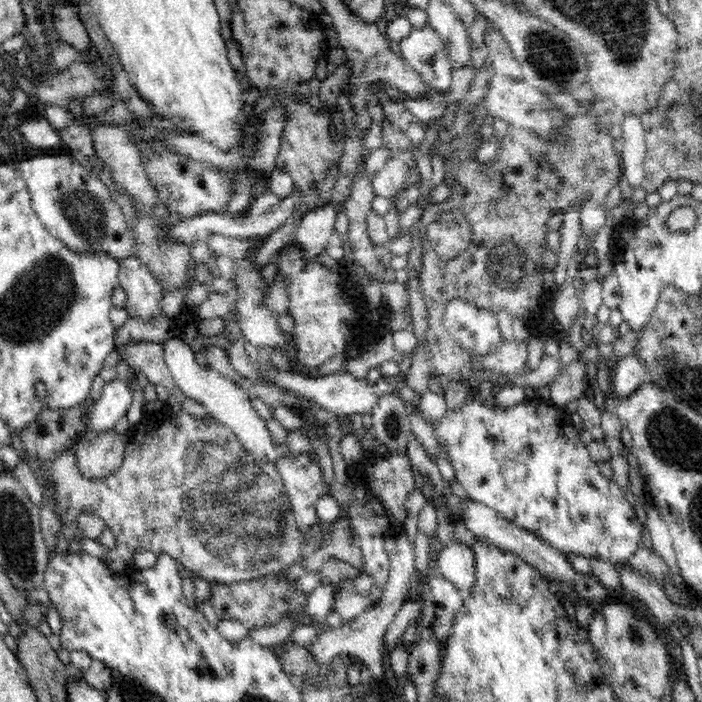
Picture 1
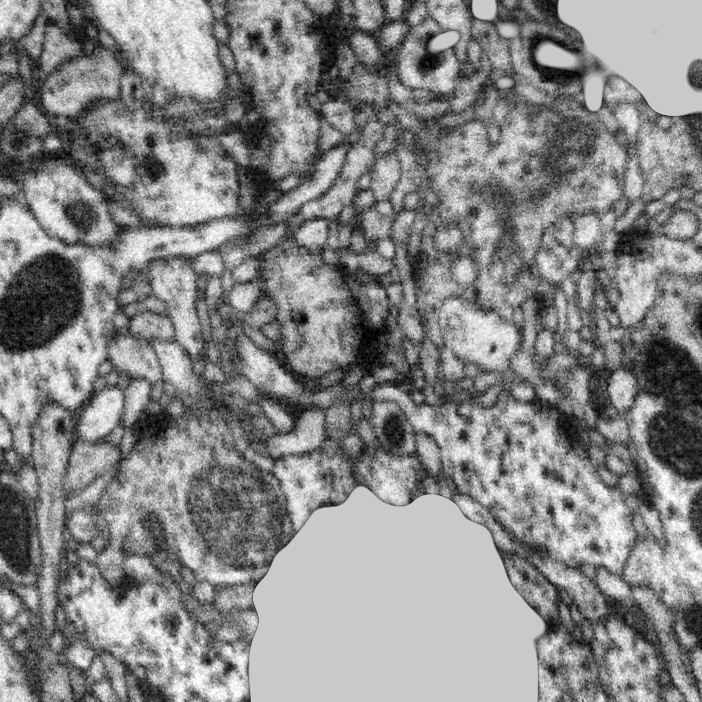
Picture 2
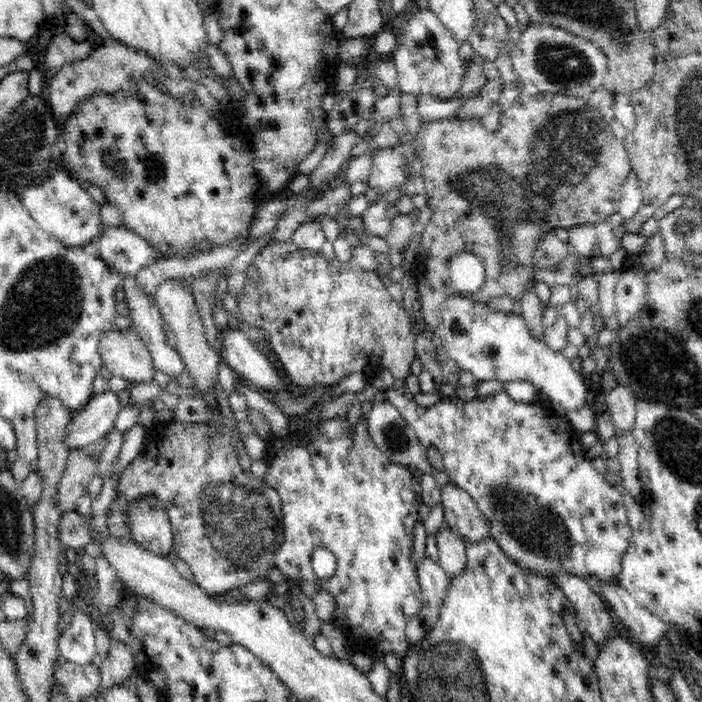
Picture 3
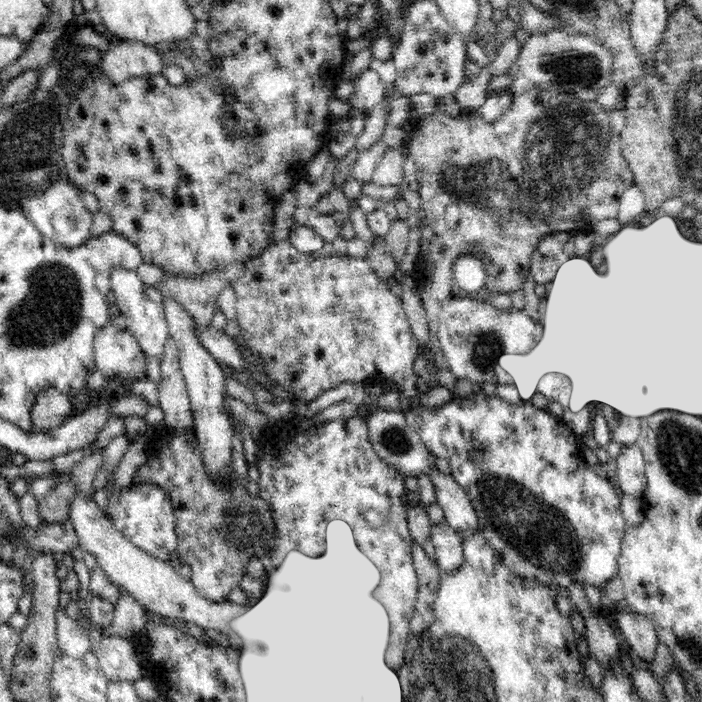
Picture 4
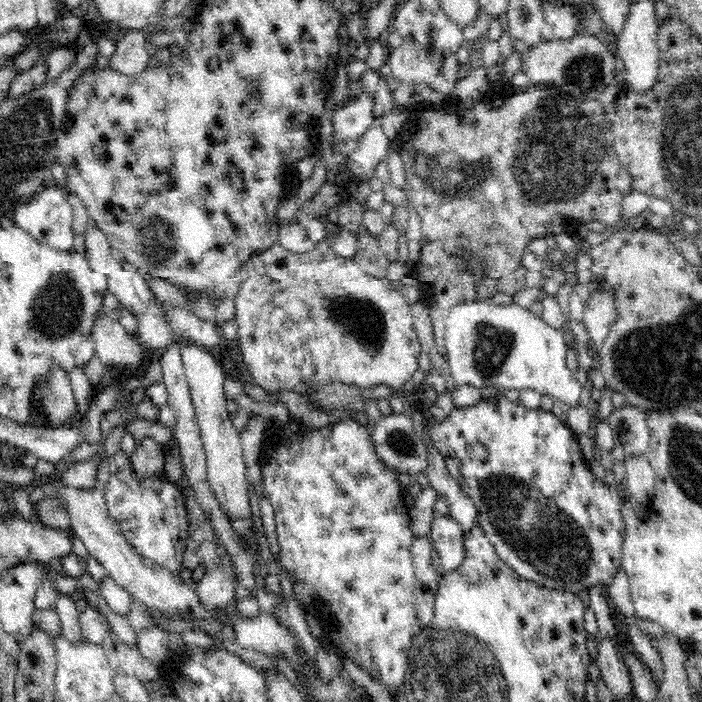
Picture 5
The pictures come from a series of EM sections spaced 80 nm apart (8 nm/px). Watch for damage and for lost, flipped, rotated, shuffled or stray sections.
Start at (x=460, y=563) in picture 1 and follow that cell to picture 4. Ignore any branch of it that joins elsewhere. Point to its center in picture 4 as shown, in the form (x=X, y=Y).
(x=449, y=546)

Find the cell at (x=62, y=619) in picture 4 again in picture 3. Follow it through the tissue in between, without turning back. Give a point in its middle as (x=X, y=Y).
(x=78, y=644)

